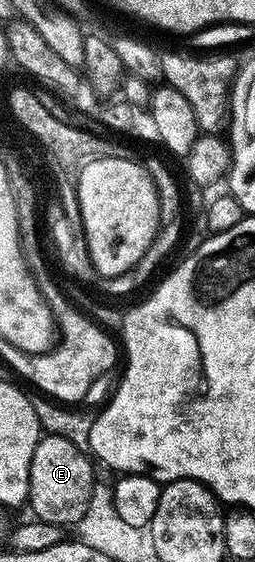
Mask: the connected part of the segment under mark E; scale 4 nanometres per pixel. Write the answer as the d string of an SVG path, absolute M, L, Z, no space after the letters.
M43 435L32 455L30 468L28 509L34 512L31 514L49 525L79 525L89 507L89 499L96 482L93 464L95 462L88 456L87 450L76 447L76 443L68 443L68 439L60 435Z

